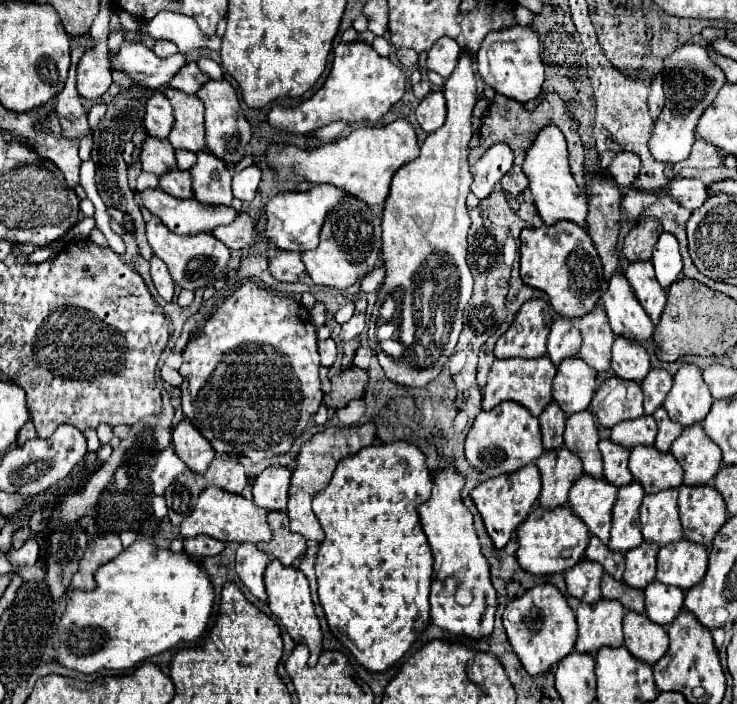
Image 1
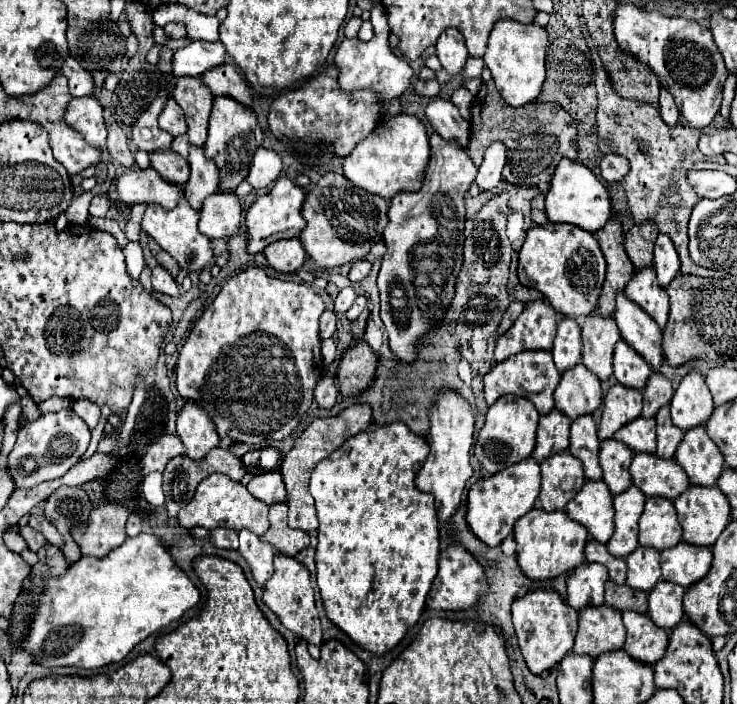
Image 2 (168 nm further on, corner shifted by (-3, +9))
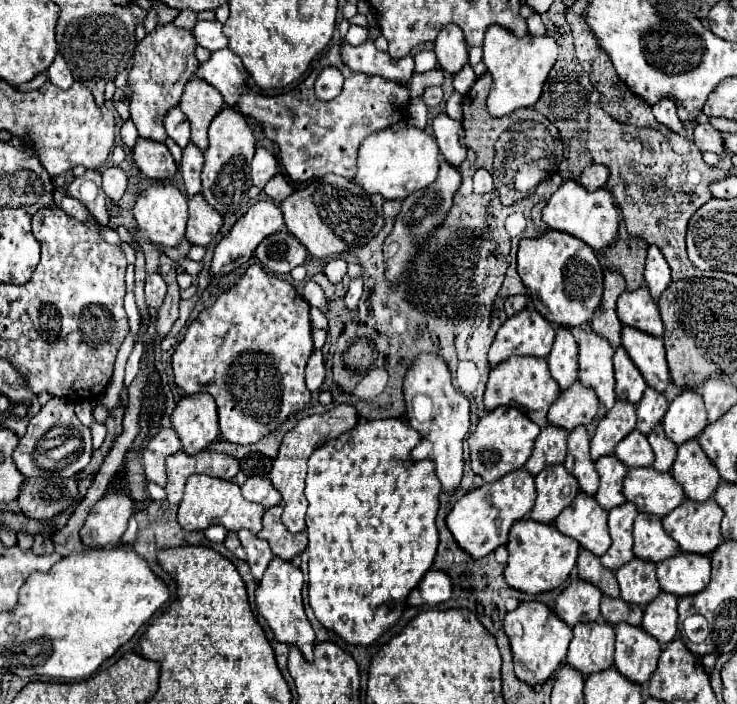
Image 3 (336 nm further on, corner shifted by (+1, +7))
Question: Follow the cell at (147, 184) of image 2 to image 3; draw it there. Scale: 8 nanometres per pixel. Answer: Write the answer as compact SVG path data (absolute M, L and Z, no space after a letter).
M108 166L104 172L102 172L102 178L104 178L104 192L110 200L118 202L124 192L126 192L126 184L128 184L128 174L118 168L118 166Z

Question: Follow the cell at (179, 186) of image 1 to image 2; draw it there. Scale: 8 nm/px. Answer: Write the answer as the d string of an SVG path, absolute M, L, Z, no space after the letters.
M154 150L154 154L150 154L150 166L170 184L182 186L188 180L190 174L190 166L188 162L176 154L174 150Z

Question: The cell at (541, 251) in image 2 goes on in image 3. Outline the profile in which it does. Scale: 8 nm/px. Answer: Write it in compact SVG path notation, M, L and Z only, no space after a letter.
M546 230L542 236L520 240L518 274L536 310L552 324L572 328L590 322L602 298L604 274L596 252L586 242L560 230Z

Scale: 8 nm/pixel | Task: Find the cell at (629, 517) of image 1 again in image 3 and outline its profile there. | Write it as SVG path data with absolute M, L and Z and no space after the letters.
M624 502L618 508L612 508L608 512L608 528L612 546L608 552L600 558L602 564L610 570L618 570L622 564L634 558L632 552L632 522L638 516L638 510L634 504Z

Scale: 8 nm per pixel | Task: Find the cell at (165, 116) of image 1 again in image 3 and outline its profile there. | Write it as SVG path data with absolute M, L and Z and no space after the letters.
M178 106L168 110L168 114L164 118L164 128L166 128L168 138L172 138L180 148L186 148L186 144L190 142L190 126Z

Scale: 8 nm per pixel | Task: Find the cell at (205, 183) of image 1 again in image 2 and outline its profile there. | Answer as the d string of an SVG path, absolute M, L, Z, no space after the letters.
M190 146L190 178L184 186L184 194L194 210L202 208L202 202L206 196L218 192L218 168L212 160L204 156L204 150L198 146Z

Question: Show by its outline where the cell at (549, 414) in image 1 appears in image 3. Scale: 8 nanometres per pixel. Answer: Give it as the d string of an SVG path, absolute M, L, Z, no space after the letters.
M548 424L546 428L542 428L540 436L536 438L532 456L528 458L524 468L536 476L542 468L550 464L562 464L566 458L566 440L568 432L562 430L560 426Z

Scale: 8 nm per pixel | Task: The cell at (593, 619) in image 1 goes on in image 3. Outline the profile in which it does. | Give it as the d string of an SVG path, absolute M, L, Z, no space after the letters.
M604 620L576 624L566 662L582 674L594 674L614 664L614 626Z

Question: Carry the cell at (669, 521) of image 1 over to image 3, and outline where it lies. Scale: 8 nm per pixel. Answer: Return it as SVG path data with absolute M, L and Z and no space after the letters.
M640 512L634 520L634 554L644 560L660 562L676 552L678 544L664 532L662 520L654 514Z

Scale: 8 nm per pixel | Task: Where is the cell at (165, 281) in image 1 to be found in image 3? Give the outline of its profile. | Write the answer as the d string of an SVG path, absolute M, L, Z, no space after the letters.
M158 272L146 276L146 304L150 308L160 308L164 296L166 296L166 282Z

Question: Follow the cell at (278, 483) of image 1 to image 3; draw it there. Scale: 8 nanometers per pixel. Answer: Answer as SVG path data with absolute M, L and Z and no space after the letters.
M252 476L244 482L242 496L250 502L262 504L264 508L272 508L272 506L280 504L280 492L272 486L272 482L268 478L260 478L260 476Z

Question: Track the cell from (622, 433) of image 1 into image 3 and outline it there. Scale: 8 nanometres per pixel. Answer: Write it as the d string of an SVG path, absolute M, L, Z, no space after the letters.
M632 430L624 440L620 440L616 444L614 456L618 460L622 460L628 468L652 466L652 462L654 462L654 454L648 444L648 436L638 430Z

